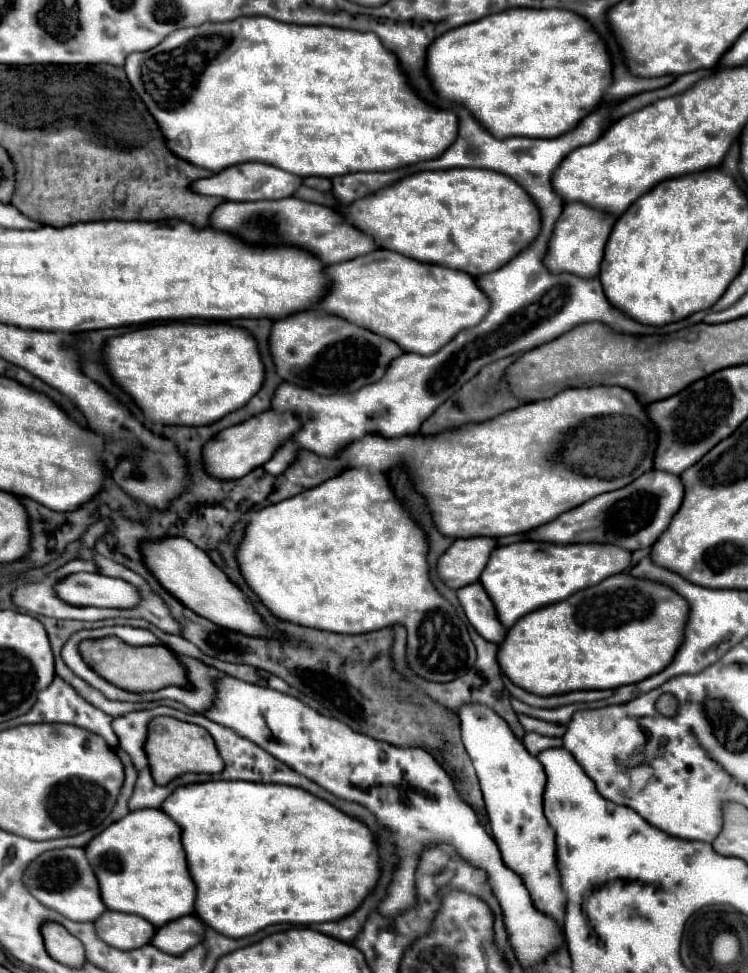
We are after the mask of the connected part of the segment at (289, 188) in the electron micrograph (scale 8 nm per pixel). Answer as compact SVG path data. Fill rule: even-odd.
M249 161L243 165L231 165L231 169L223 169L213 177L199 179L193 185L195 193L201 195L215 195L215 197L225 197L229 201L259 201L259 199L285 199L291 197L297 187L303 185L303 177L295 177L293 173L287 173L279 167Z

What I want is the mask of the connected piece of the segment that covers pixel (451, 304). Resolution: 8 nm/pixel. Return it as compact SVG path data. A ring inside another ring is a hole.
M377 249L371 255L363 255L351 261L329 265L327 275L331 279L331 291L315 309L327 309L327 313L347 317L349 321L355 321L357 325L363 325L379 335L391 337L405 351L413 351L421 355L431 355L439 351L459 331L481 323L491 307L489 297L477 285L477 277L457 271L457 269L443 267L443 265L421 263L389 249Z

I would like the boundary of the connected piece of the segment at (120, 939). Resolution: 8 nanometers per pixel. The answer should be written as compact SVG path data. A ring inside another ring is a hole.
M117 911L103 913L103 919L95 921L95 927L99 937L103 937L103 941L117 949L137 949L149 945L157 929L139 915Z

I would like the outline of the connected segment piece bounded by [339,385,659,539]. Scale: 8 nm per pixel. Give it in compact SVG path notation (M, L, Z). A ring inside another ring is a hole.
M583 387L583 389L567 389L557 393L551 399L541 399L541 401L533 401L527 403L523 407L517 407L513 411L507 411L503 415L497 415L491 421L485 423L473 423L473 425L465 425L461 429L453 429L453 431L445 431L439 435L431 435L431 437L421 437L421 435L413 435L413 437L399 437L399 441L387 441L383 437L365 437L363 441L355 441L351 443L341 455L341 467L343 469L351 469L351 467L369 467L375 471L389 471L391 465L397 463L407 463L413 469L415 475L415 483L417 489L429 499L429 507L433 511L433 519L437 529L447 535L447 537L503 537L503 535L515 535L515 533L527 533L533 531L549 521L553 521L555 517L559 517L565 511L575 509L577 505L601 495L601 493L609 493L615 489L621 489L623 485L629 485L631 481L635 481L639 475L647 473L653 469L653 459L655 459L655 449L657 449L657 427L653 425L653 421L645 415L645 405L639 401L639 397L635 397L633 391L623 389L623 387Z

